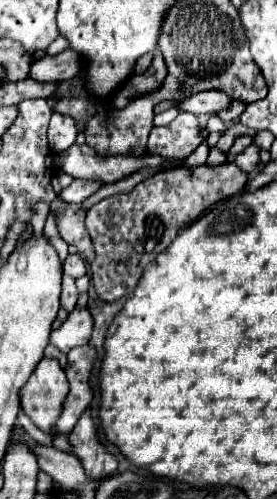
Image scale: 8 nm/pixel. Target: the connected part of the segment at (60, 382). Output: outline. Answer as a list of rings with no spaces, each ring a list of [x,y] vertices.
[[[43,358],[21,388],[21,408],[37,428],[53,436],[67,392],[69,382],[59,362]]]

